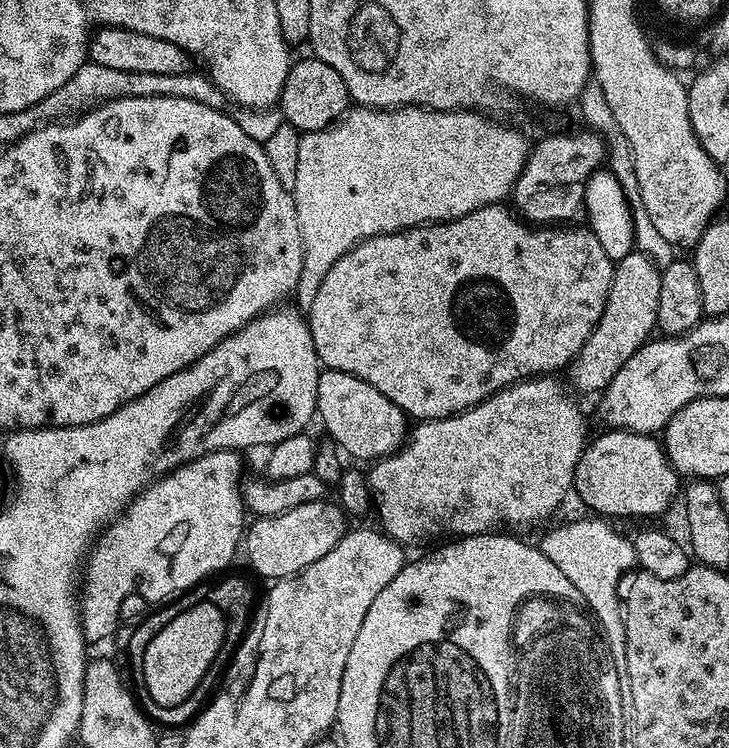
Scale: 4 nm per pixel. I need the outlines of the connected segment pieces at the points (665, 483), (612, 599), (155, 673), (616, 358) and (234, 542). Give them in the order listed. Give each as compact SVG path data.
M604 430L600 437L593 439L587 445L582 458L576 467L574 481L575 495L580 495L580 500L593 513L604 518L612 516L660 516L672 504L672 499L677 499L682 488L682 480L675 466L668 461L664 453L664 445L655 435L642 432L625 432L623 430Z
M589 516L590 518L582 518L568 524L562 524L552 529L546 537L538 542L538 547L543 550L550 562L557 566L570 582L577 587L580 596L589 606L593 617L600 625L601 633L605 638L607 648L611 652L612 664L621 675L626 672L626 636L625 636L625 622L623 603L618 588L622 576L636 564L636 552L633 550L632 540L627 537L624 538L620 533L616 532L605 519Z
M204 598L197 604L184 606L181 613L176 618L171 619L169 623L146 647L145 657L142 663L142 674L145 675L143 691L148 691L148 700L158 706L173 708L179 704L186 703L197 695L196 687L204 684L204 675L210 670L210 662L216 660L220 653L220 647L224 641L224 615L220 605L212 603L211 599Z
M633 250L627 252L621 260L615 261L610 294L606 298L602 318L598 318L598 326L594 326L590 338L586 338L582 350L566 369L569 380L567 383L573 389L576 387L577 393L603 393L614 378L614 374L618 374L618 370L622 370L622 366L626 366L626 362L630 362L632 355L643 344L648 343L650 337L657 331L660 274L661 269L649 260L645 252Z
M239 451L211 452L181 468L175 468L162 479L149 484L124 509L123 514L100 533L88 553L82 572L82 591L78 596L80 625L84 627L85 641L104 640L115 634L116 626L121 623L119 607L127 595L136 593L149 605L160 606L173 598L180 598L178 596L190 591L195 584L202 583L207 576L215 577L225 571L223 568L235 558L236 551L241 551L246 535L246 509L242 491L245 473L240 456Z

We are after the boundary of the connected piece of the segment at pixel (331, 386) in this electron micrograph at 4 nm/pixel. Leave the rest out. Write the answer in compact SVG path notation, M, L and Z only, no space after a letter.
M333 368L321 371L318 378L316 416L333 436L331 439L341 453L349 452L354 459L367 462L382 460L397 452L410 431L409 417L382 390L374 390L370 382Z

